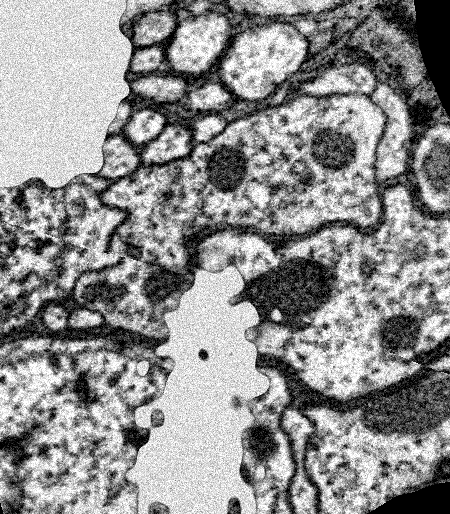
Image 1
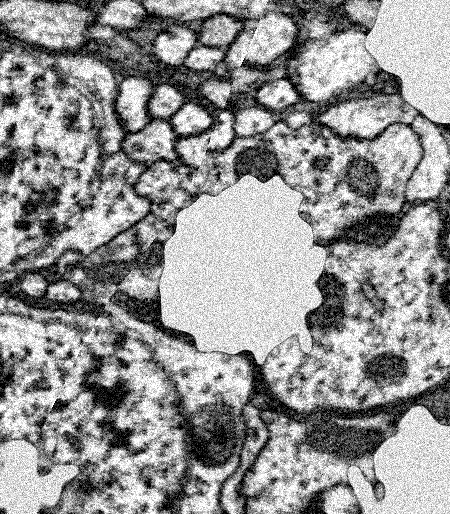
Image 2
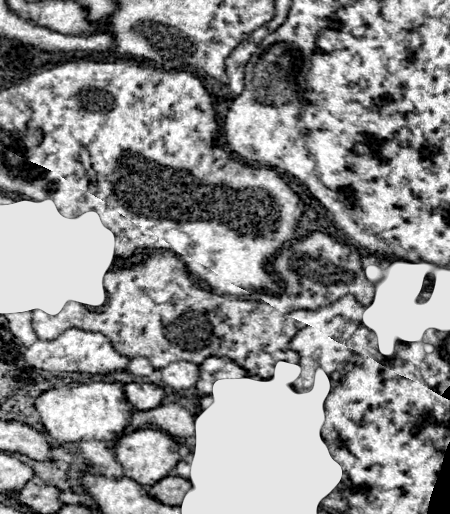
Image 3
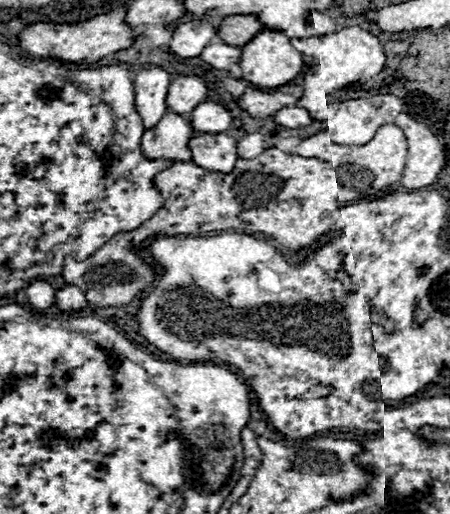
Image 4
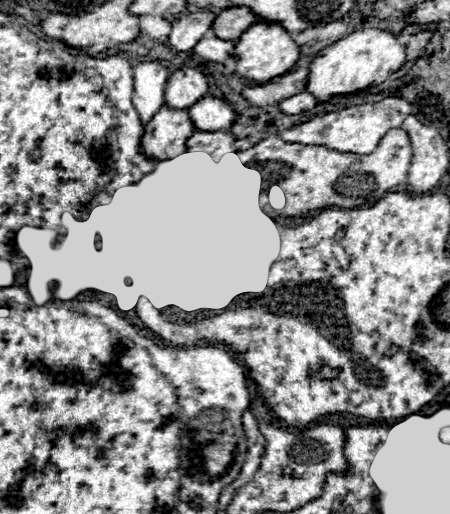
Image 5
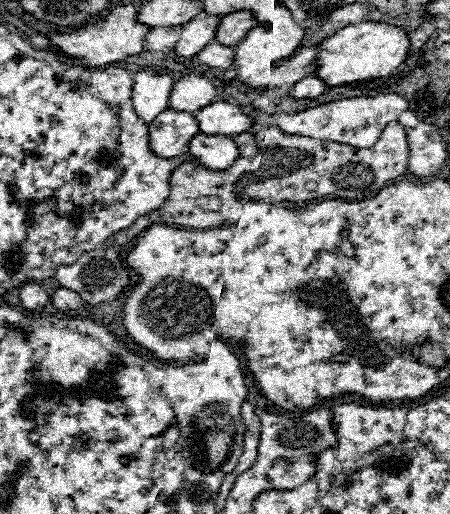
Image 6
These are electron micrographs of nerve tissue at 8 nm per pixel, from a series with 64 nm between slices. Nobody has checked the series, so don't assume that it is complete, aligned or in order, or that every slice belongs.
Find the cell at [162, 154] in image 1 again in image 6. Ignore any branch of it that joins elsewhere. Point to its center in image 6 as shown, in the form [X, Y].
[217, 153]

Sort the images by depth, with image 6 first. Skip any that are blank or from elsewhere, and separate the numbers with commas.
6, 5, 4, 3, 2, 1

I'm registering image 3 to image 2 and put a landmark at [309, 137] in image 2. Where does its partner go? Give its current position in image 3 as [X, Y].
[130, 347]

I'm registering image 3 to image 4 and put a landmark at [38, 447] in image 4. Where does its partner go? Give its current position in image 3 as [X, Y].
[445, 138]

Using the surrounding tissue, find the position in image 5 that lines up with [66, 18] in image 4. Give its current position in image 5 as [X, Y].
[70, 0]

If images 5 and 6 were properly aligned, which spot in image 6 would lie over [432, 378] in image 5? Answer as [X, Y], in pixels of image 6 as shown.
[441, 361]

